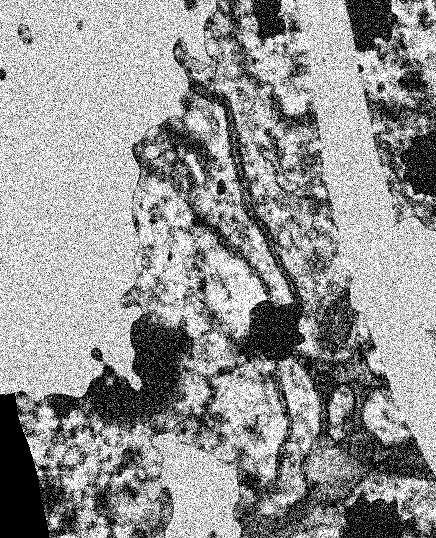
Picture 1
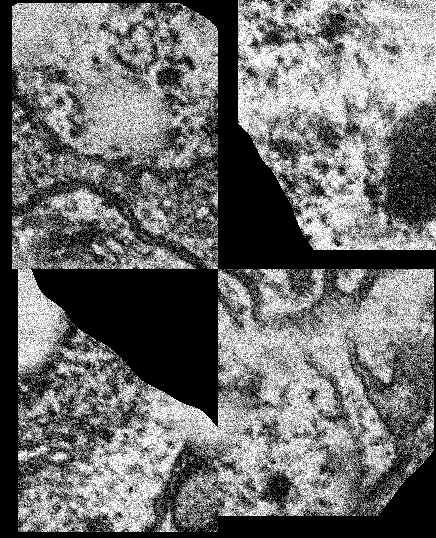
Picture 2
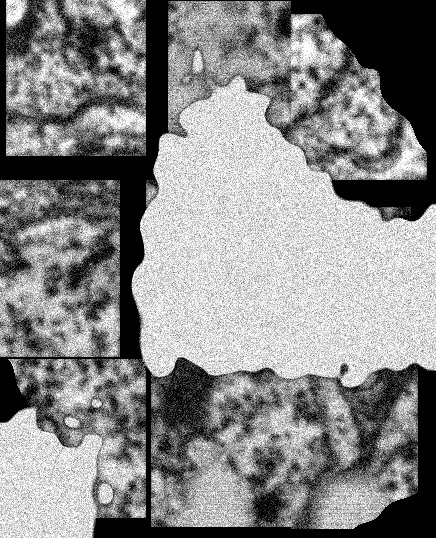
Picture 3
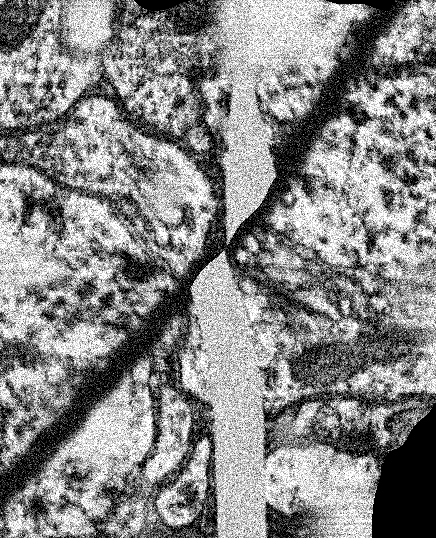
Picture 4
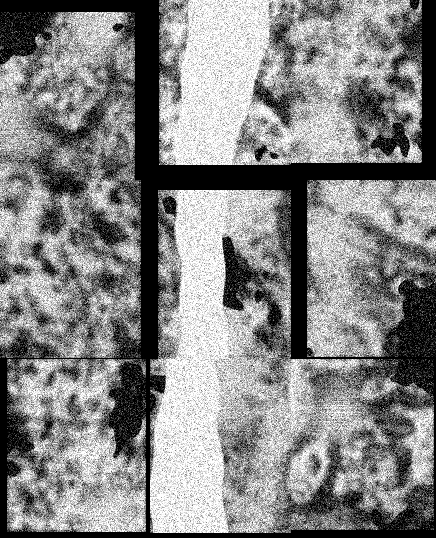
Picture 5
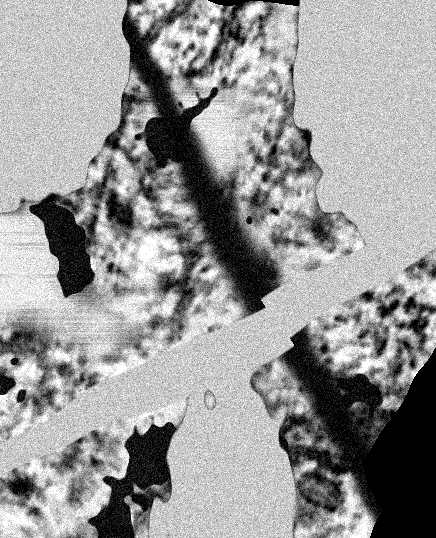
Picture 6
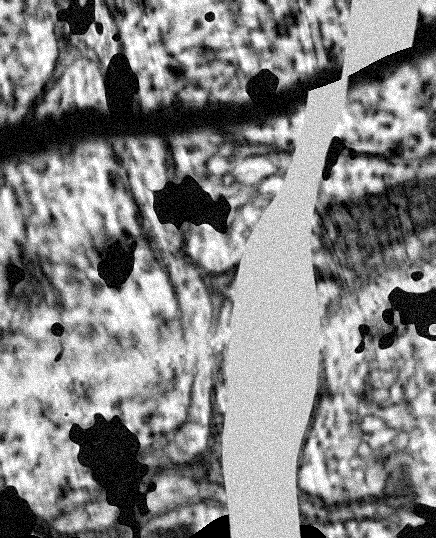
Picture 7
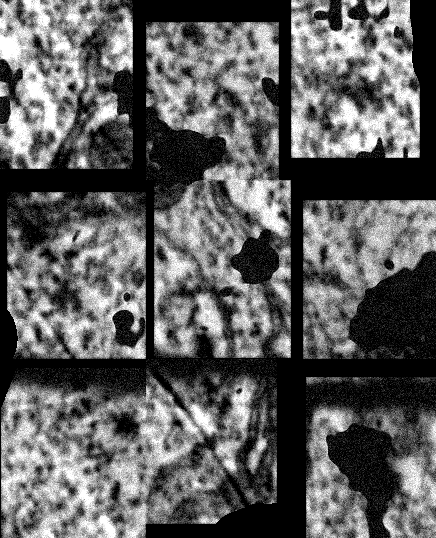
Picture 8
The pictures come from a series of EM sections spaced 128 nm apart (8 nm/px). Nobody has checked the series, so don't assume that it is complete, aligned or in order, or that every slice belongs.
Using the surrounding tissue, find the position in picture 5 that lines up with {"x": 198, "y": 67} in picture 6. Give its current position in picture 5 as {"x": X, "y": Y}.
{"x": 277, "y": 17}

